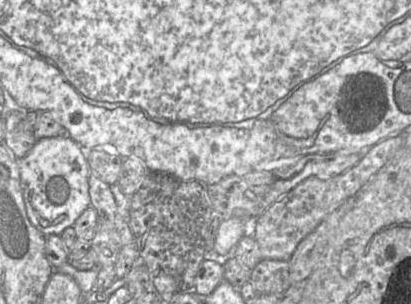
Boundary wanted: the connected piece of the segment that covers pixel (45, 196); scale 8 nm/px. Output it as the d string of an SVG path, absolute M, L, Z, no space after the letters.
M68 135L37 139L32 149L19 160L20 184L26 207L27 216L31 224L45 236L61 233L72 227L81 214L90 206L89 175L90 168L86 153Z

